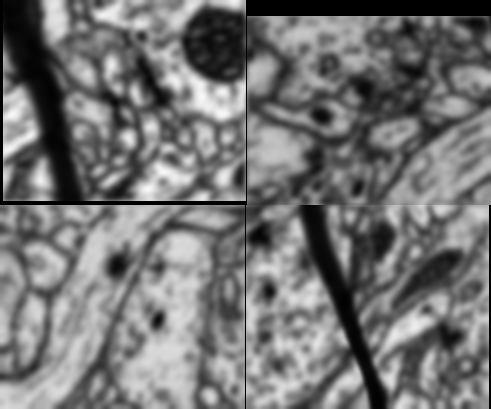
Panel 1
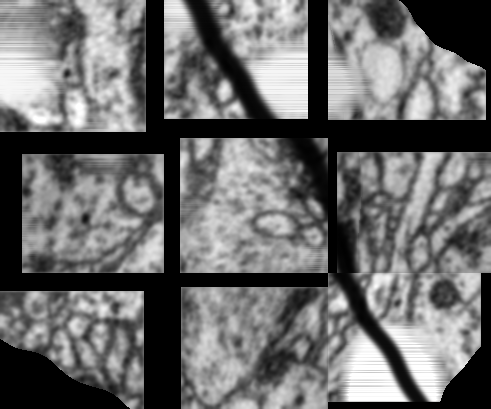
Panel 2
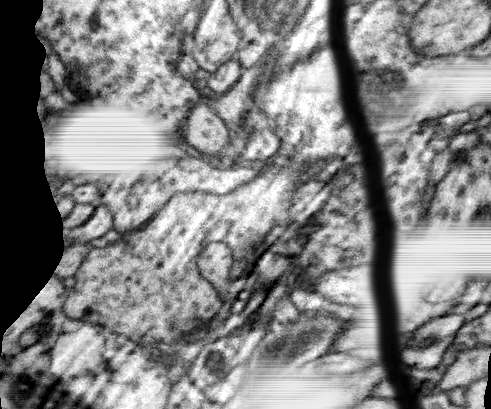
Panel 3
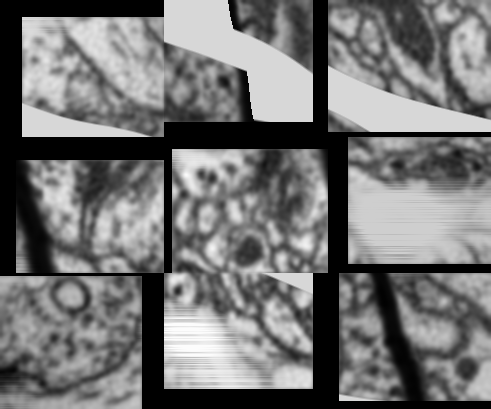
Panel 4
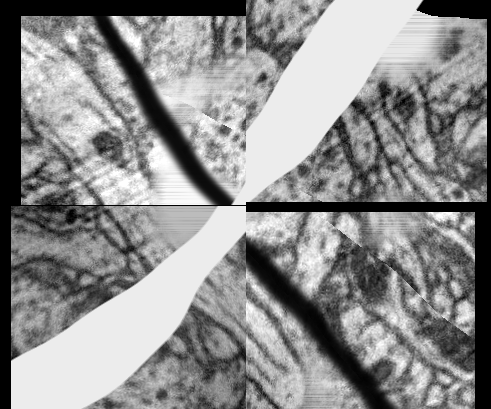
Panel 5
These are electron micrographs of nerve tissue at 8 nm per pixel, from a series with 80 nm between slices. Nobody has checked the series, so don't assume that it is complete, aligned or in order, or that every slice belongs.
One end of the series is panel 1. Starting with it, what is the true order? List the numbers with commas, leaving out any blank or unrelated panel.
1, 5, 4, 2, 3

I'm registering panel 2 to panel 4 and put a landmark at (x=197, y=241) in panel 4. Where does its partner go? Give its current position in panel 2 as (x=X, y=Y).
(x=342, y=320)

